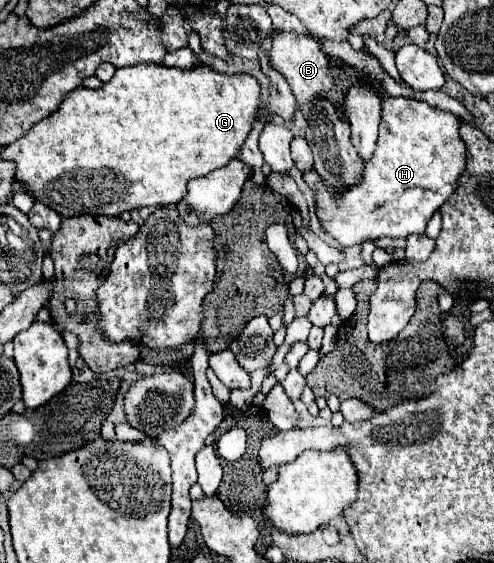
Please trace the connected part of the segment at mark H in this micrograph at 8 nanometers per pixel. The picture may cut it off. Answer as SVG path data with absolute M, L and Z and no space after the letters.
M385 97L383 99L383 119L379 127L379 141L371 161L365 163L363 183L343 191L339 197L331 197L323 187L315 171L307 171L303 181L317 193L317 215L327 233L337 237L343 247L351 247L361 241L377 241L381 237L409 237L413 233L425 233L427 221L433 213L455 193L457 179L465 169L465 145L459 135L461 117L435 109L425 101L407 97Z

